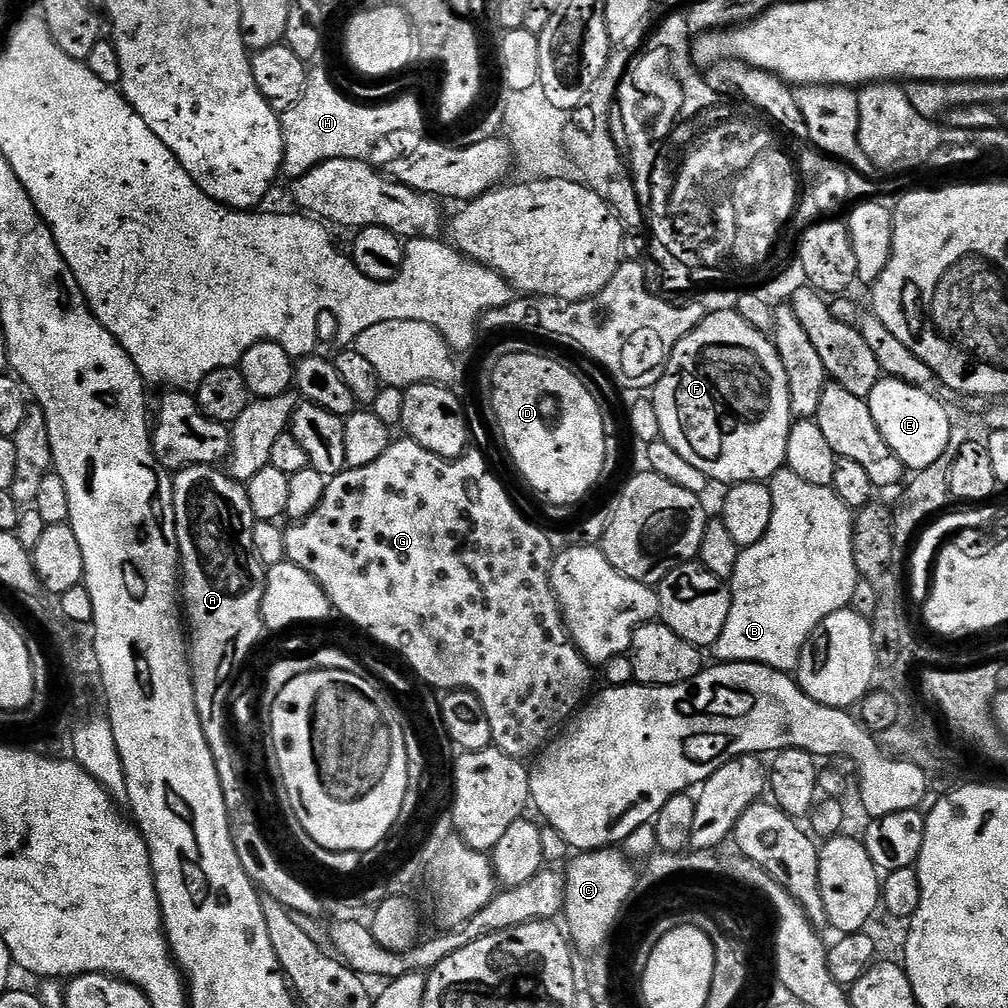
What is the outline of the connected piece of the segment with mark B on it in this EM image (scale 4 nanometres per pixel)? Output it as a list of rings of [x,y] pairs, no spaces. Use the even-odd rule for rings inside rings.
[[[787,466],[774,473],[768,489],[774,502],[770,526],[766,526],[766,534],[762,534],[754,546],[741,551],[738,566],[734,566],[730,581],[730,618],[726,618],[726,626],[714,645],[714,653],[715,659],[720,662],[761,664],[792,674],[812,631],[827,616],[851,605],[855,587],[861,580],[852,545],[854,512],[846,506],[846,502],[842,502],[842,498],[838,498],[832,487],[806,482]]]

